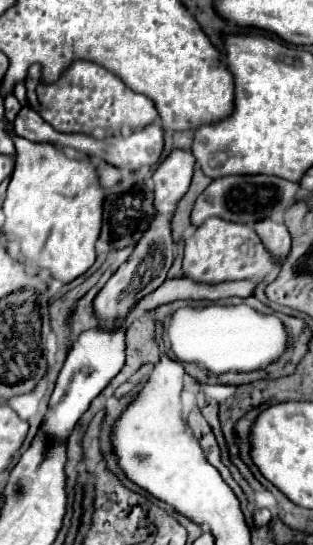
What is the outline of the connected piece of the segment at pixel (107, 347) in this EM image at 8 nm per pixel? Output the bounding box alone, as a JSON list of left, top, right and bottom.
[43,329,125,439]

